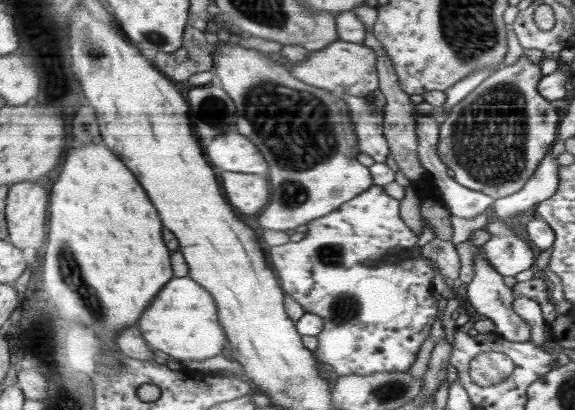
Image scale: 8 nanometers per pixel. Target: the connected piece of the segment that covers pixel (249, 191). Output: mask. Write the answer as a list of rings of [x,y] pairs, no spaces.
[[[233,172],[223,174],[221,182],[229,202],[247,216],[269,204],[269,184],[263,175]]]

